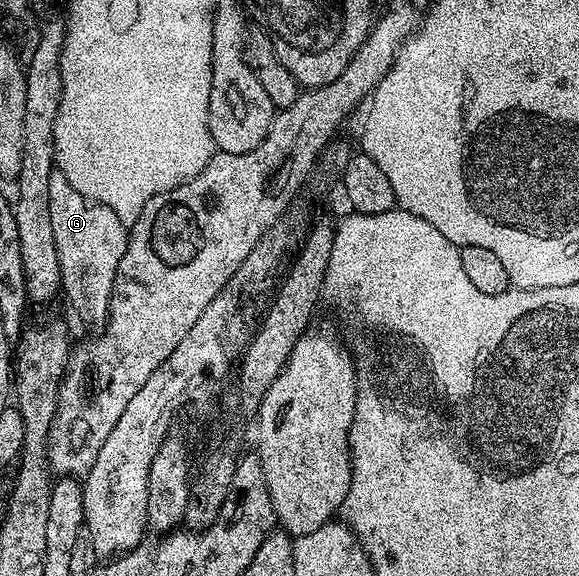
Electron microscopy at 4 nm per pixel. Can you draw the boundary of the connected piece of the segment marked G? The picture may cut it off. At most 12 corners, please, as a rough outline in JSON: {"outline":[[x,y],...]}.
{"outline":[[50,176],[60,288],[88,326],[108,320],[129,227]]}

